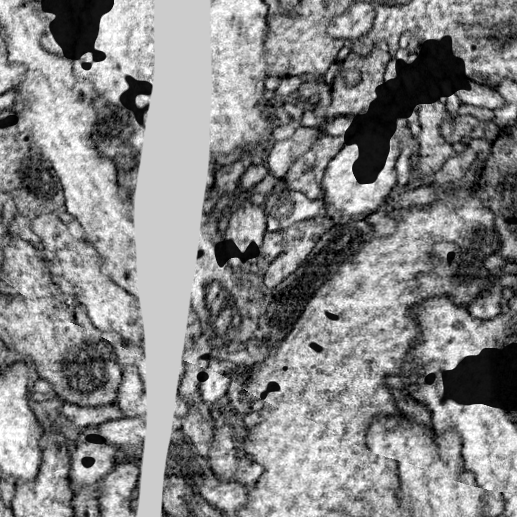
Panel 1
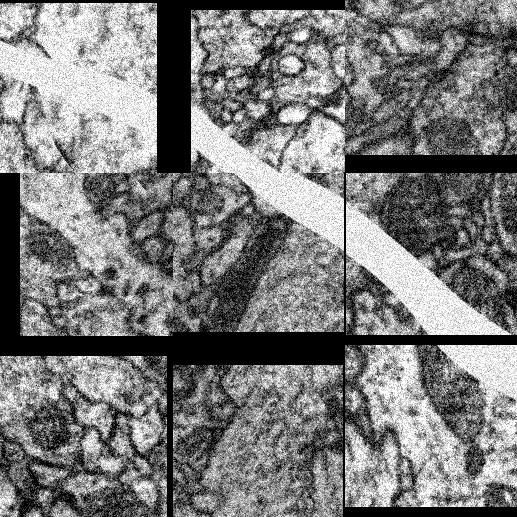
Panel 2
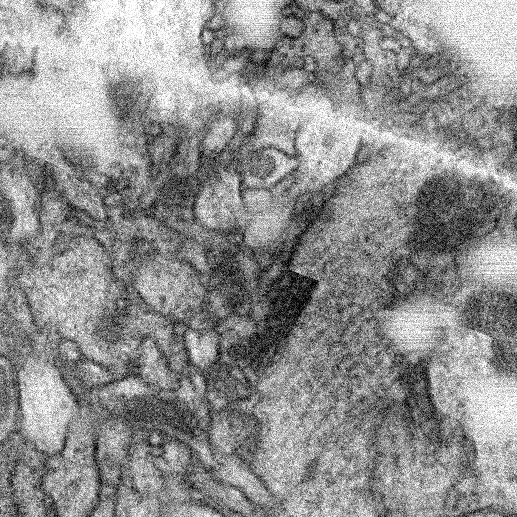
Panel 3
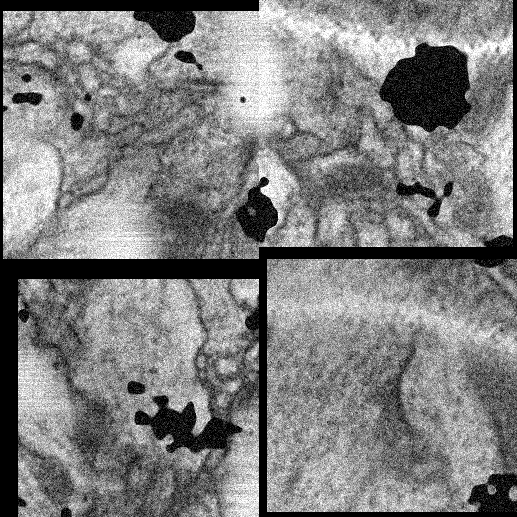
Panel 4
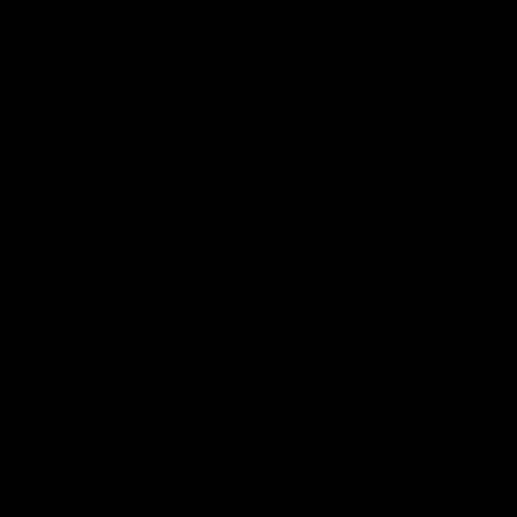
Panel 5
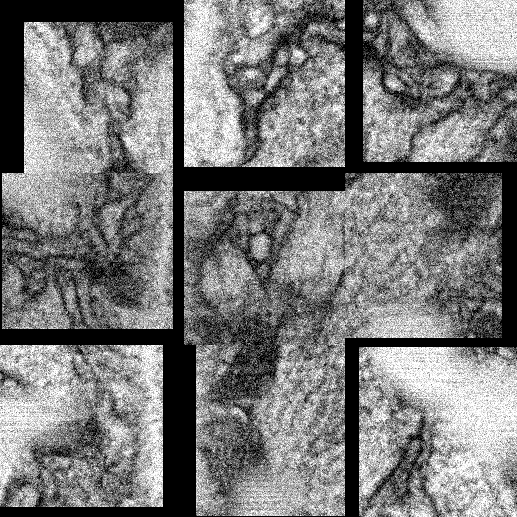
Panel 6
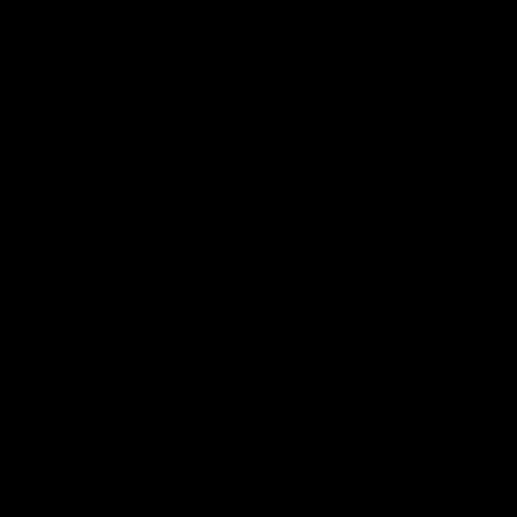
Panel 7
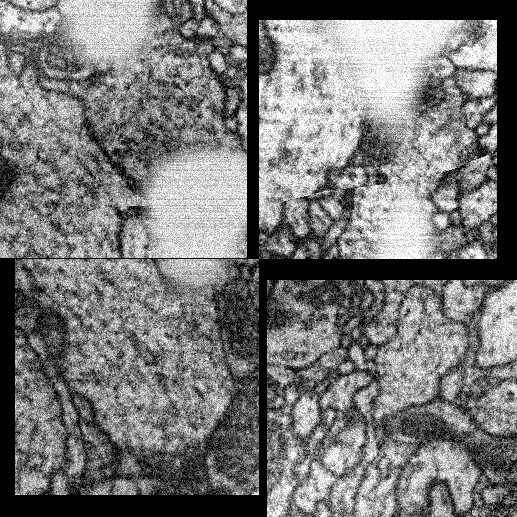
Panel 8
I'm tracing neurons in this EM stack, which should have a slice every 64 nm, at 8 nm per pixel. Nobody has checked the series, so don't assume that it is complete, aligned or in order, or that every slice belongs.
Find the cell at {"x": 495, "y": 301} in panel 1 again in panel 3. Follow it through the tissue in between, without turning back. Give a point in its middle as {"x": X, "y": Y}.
{"x": 445, "y": 283}

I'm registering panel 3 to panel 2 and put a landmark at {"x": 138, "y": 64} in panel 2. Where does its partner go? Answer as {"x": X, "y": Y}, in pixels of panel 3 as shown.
{"x": 174, "y": 22}

